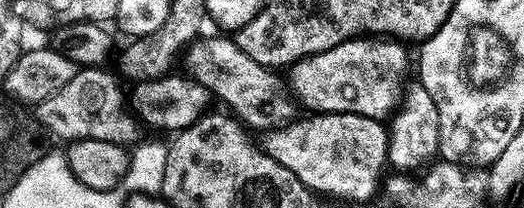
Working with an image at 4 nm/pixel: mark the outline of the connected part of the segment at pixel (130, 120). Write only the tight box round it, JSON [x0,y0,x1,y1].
[35,67,142,147]

